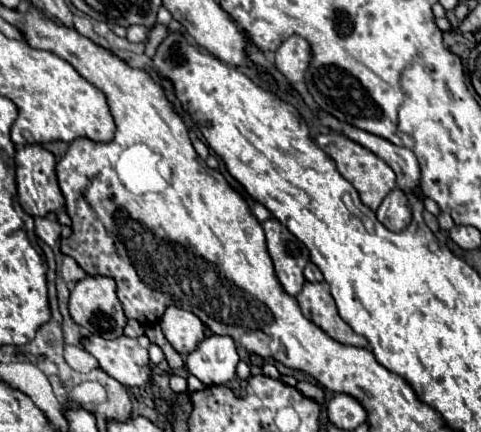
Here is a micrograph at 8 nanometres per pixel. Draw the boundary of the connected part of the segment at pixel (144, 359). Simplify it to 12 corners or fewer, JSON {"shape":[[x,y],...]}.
{"shape":[[147,336],[83,338],[99,368],[129,388],[149,382]]}

